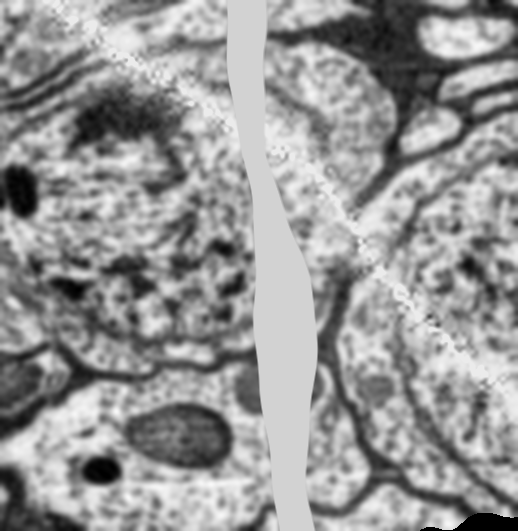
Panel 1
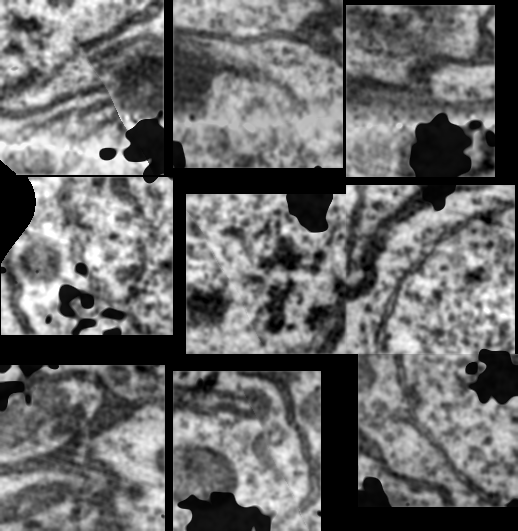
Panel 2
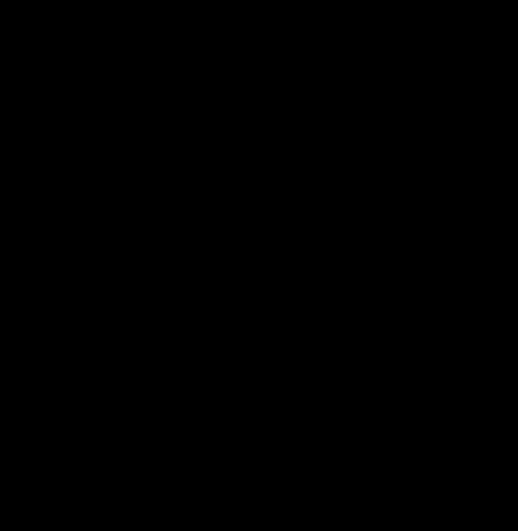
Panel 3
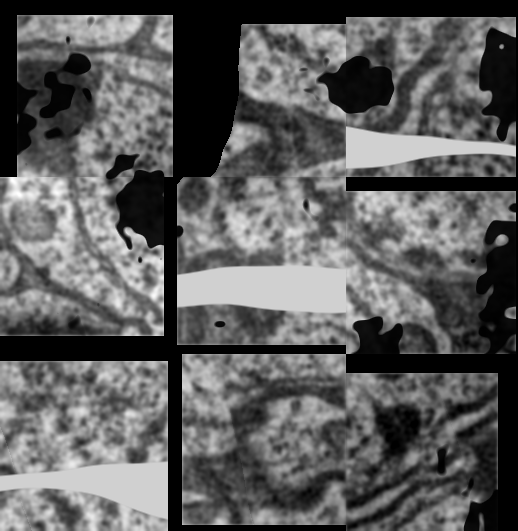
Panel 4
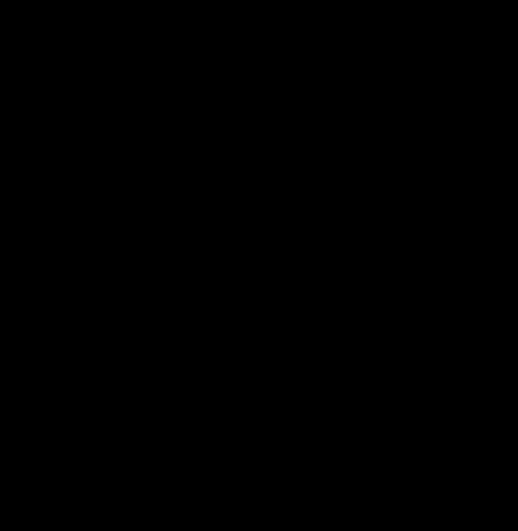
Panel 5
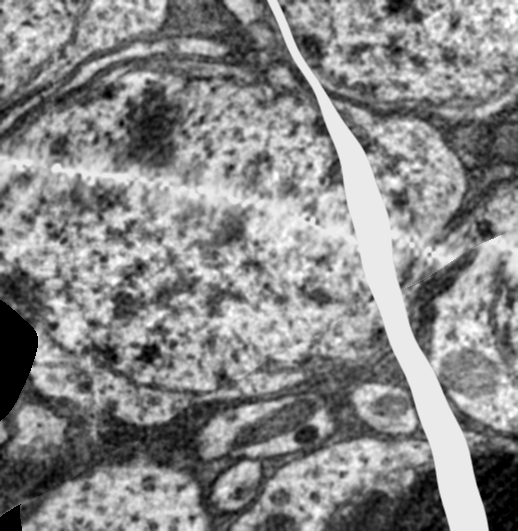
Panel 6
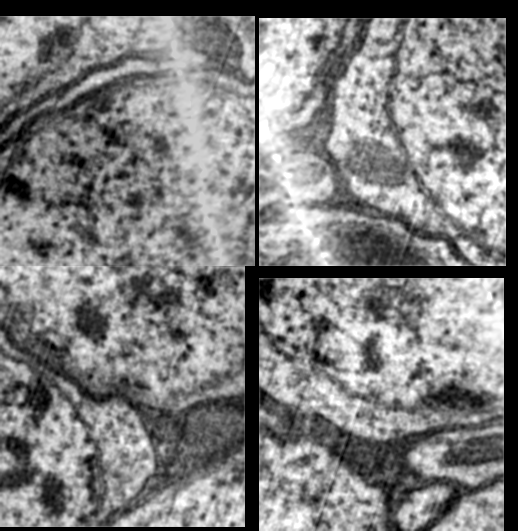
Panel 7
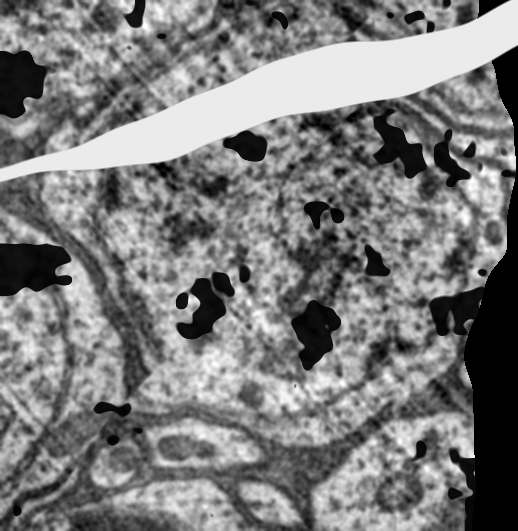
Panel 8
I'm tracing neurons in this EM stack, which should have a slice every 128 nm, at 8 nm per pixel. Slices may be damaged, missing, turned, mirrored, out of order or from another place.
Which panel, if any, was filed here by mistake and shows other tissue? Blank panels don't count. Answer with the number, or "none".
none

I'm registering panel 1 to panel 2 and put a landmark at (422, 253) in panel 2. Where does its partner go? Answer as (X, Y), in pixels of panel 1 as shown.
(412, 216)

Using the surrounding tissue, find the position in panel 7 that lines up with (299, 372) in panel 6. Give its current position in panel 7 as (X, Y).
(470, 412)

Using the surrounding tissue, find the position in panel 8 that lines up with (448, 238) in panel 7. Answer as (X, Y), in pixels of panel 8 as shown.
(26, 501)

